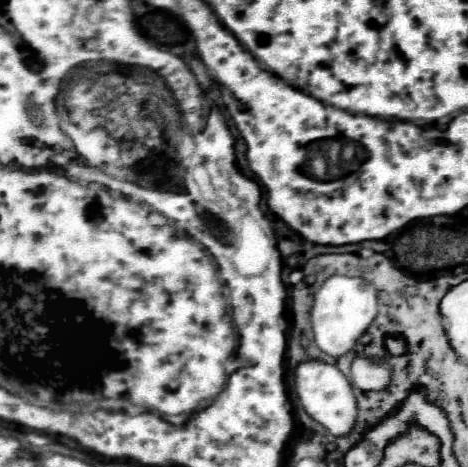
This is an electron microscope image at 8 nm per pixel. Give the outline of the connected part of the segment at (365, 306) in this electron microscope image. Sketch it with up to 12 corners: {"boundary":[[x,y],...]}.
{"boundary":[[331,276],[311,326],[325,354],[349,352],[377,316],[377,290]]}

